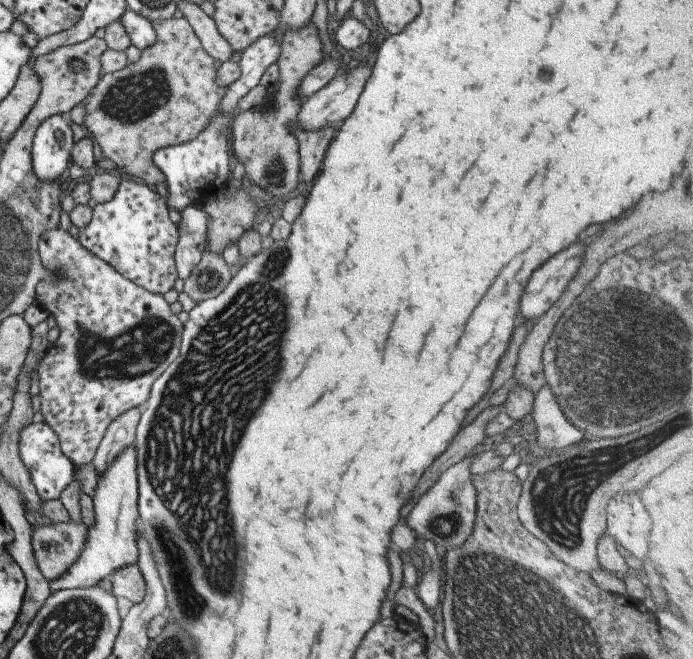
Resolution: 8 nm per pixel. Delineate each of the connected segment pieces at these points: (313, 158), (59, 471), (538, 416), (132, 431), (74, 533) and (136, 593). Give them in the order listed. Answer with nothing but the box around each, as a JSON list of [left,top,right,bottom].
[[294,126,334,185],[18,422,76,501],[530,385,585,456],[92,406,143,479],[32,522,87,580],[110,565,146,604]]

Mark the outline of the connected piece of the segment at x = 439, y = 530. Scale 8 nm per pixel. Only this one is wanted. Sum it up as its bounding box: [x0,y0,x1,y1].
[406,454,477,549]

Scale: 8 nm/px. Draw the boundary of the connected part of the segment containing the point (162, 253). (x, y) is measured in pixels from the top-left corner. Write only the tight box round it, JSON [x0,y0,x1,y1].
[79,175,180,294]

